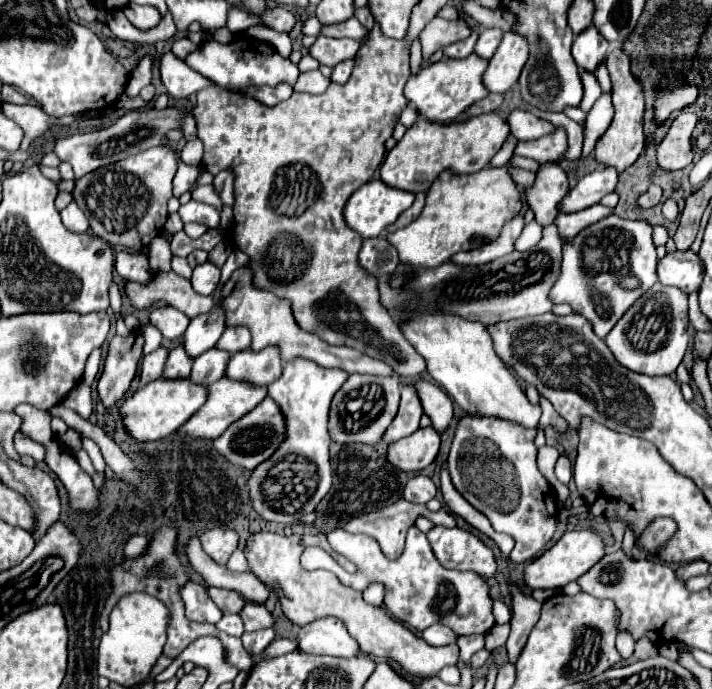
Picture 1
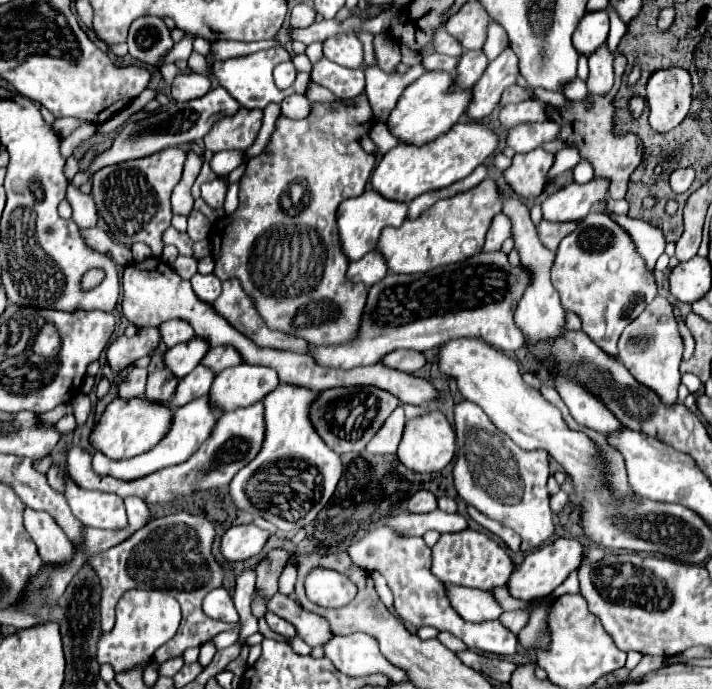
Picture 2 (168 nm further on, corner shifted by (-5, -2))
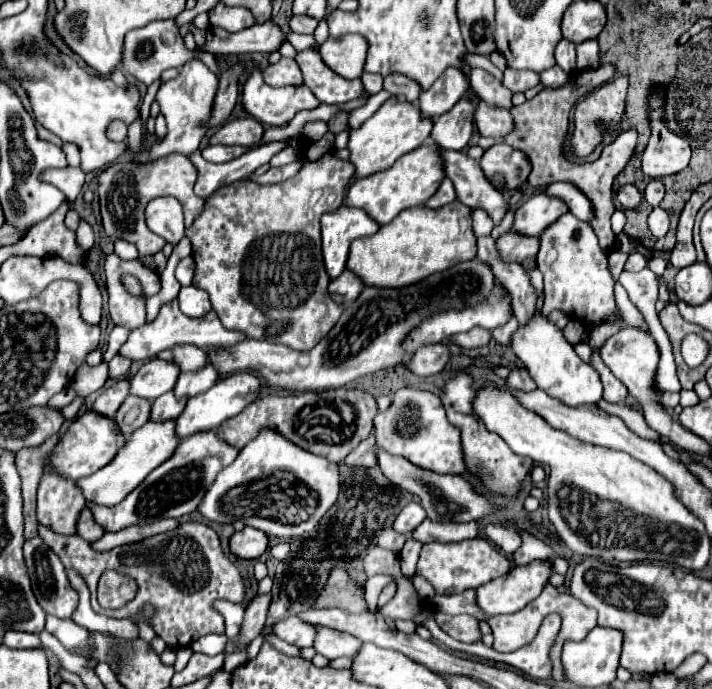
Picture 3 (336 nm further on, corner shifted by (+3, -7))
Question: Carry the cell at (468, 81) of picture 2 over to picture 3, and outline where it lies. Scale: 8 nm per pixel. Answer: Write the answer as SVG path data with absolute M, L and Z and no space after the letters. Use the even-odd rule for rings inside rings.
M448 67L442 73L442 79L438 79L434 87L426 89L420 95L418 105L420 105L422 115L436 119L442 113L450 111L466 95L466 87L470 87L468 75L462 75L458 67Z

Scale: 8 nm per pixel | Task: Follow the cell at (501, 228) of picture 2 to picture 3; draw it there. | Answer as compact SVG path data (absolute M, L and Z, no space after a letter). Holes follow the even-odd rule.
M474 209L474 235L482 237L482 235L490 235L494 229L494 223L490 219L490 215L486 211Z

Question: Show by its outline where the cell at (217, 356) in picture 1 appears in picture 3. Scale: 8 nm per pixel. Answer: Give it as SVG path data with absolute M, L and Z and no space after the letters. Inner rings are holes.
M168 391L166 395L162 395L162 399L154 399L152 401L152 421L168 421L168 419L176 419L182 413L182 407L186 407L186 403L178 403L178 399L174 399L174 391Z

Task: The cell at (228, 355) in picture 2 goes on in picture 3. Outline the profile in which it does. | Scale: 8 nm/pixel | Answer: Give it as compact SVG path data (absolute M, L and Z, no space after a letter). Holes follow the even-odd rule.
M208 361L208 365L202 367L202 371L180 373L178 383L174 387L174 393L176 393L176 397L184 397L184 395L194 397L194 395L210 389L218 379L220 379L218 371L214 371L214 365Z

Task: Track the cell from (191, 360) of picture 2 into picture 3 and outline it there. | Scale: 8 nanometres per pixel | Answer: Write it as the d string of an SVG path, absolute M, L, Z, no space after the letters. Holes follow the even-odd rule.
M164 359L146 361L138 373L130 381L130 395L138 395L154 401L162 393L174 389L174 379L178 379L178 363L170 363Z

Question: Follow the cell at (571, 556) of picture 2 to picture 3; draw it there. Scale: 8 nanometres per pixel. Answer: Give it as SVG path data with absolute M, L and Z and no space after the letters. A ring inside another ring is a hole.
M550 559L528 563L526 567L514 567L514 571L508 571L504 577L498 577L476 589L478 605L488 615L516 613L544 591L550 575Z

